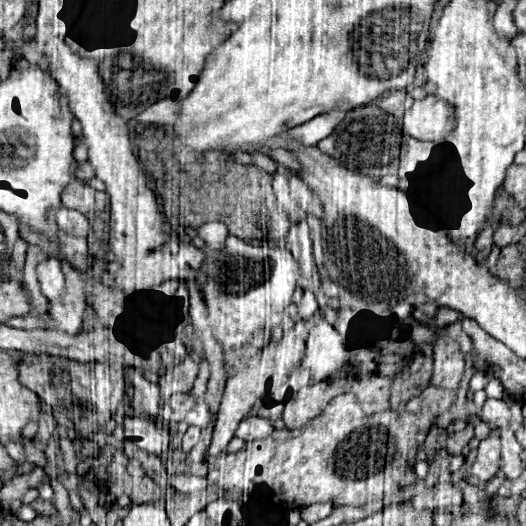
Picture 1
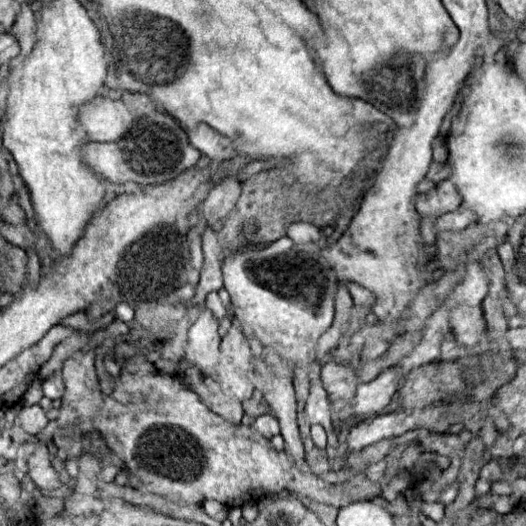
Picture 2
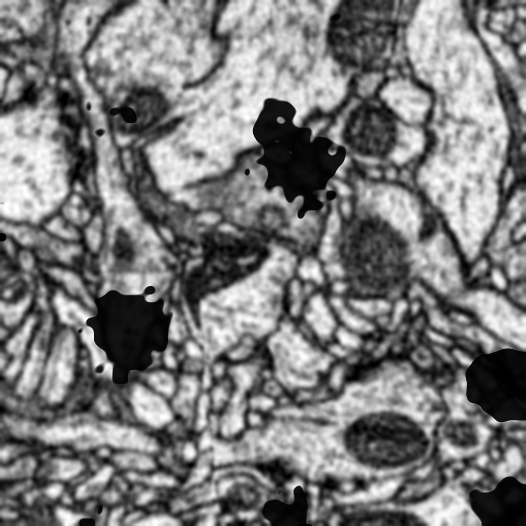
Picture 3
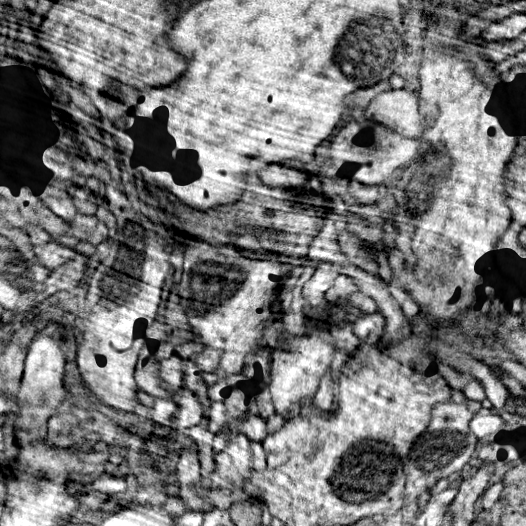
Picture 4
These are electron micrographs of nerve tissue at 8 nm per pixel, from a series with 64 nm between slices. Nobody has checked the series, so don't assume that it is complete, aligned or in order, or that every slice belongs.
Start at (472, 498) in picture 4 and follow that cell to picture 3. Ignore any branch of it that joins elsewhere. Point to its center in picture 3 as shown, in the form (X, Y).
(512, 462)

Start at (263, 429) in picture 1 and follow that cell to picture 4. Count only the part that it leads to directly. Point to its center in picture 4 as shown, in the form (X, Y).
(254, 428)

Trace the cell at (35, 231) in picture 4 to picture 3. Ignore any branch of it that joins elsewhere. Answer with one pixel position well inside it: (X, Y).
(26, 258)

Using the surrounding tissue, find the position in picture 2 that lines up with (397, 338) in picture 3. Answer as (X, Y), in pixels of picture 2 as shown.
(132, 341)

